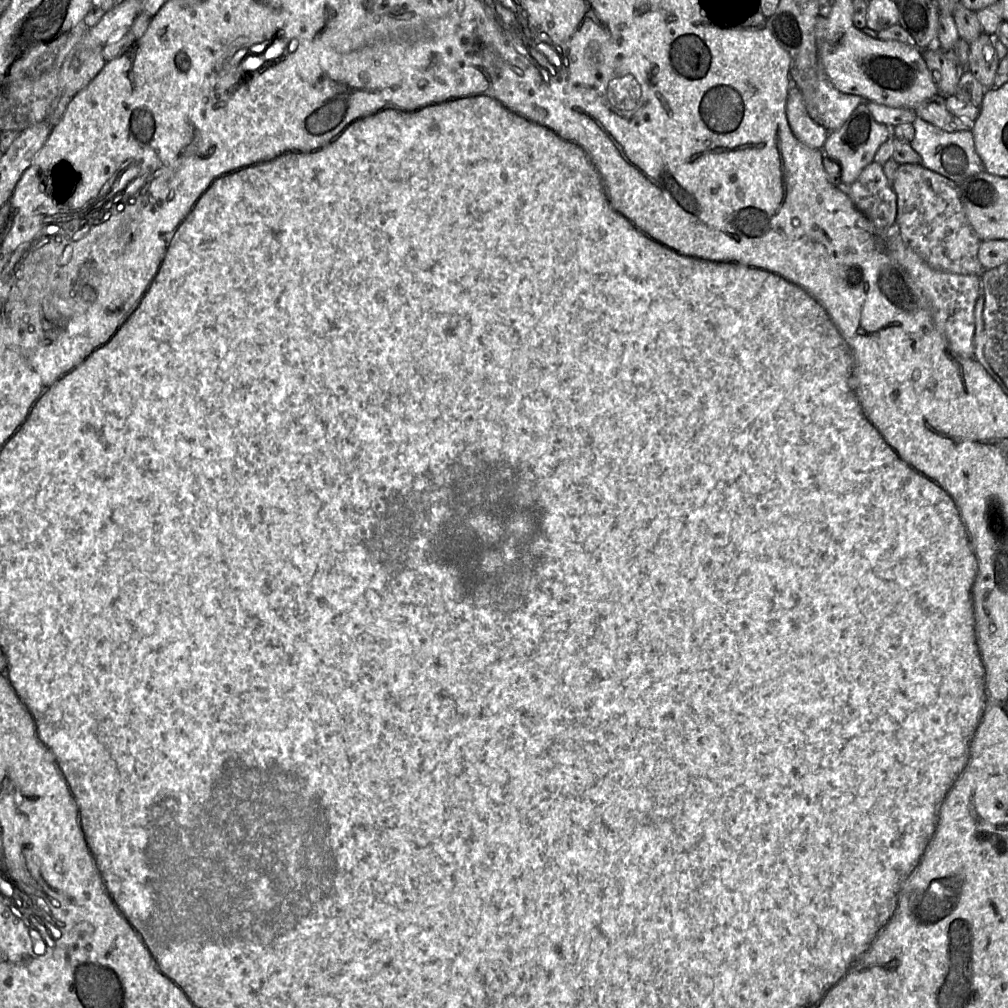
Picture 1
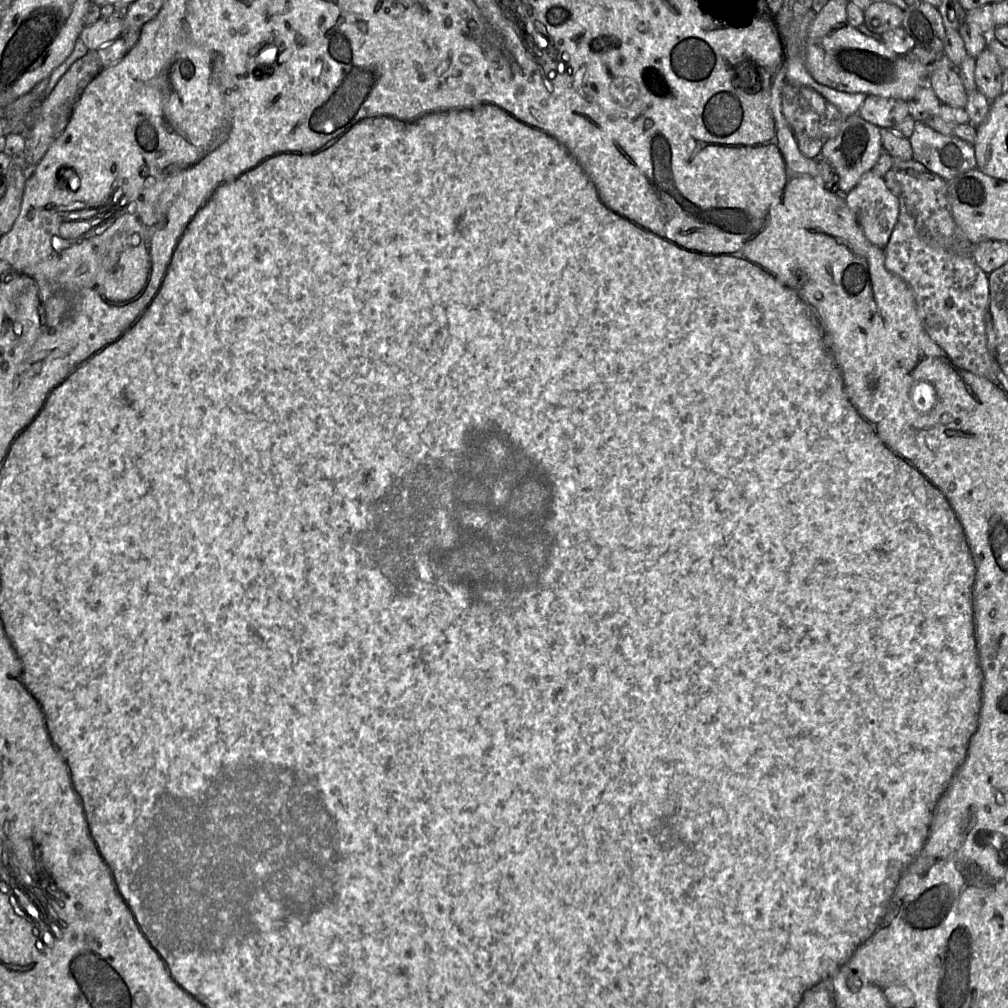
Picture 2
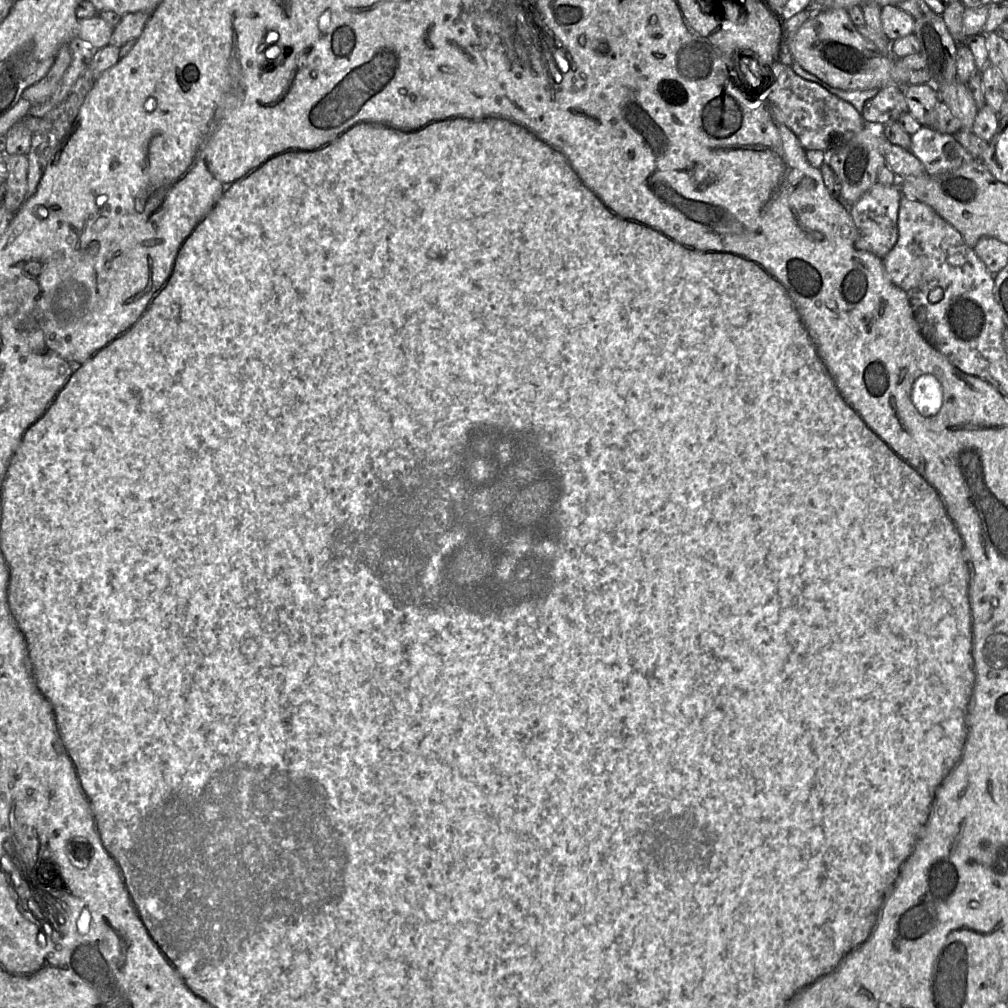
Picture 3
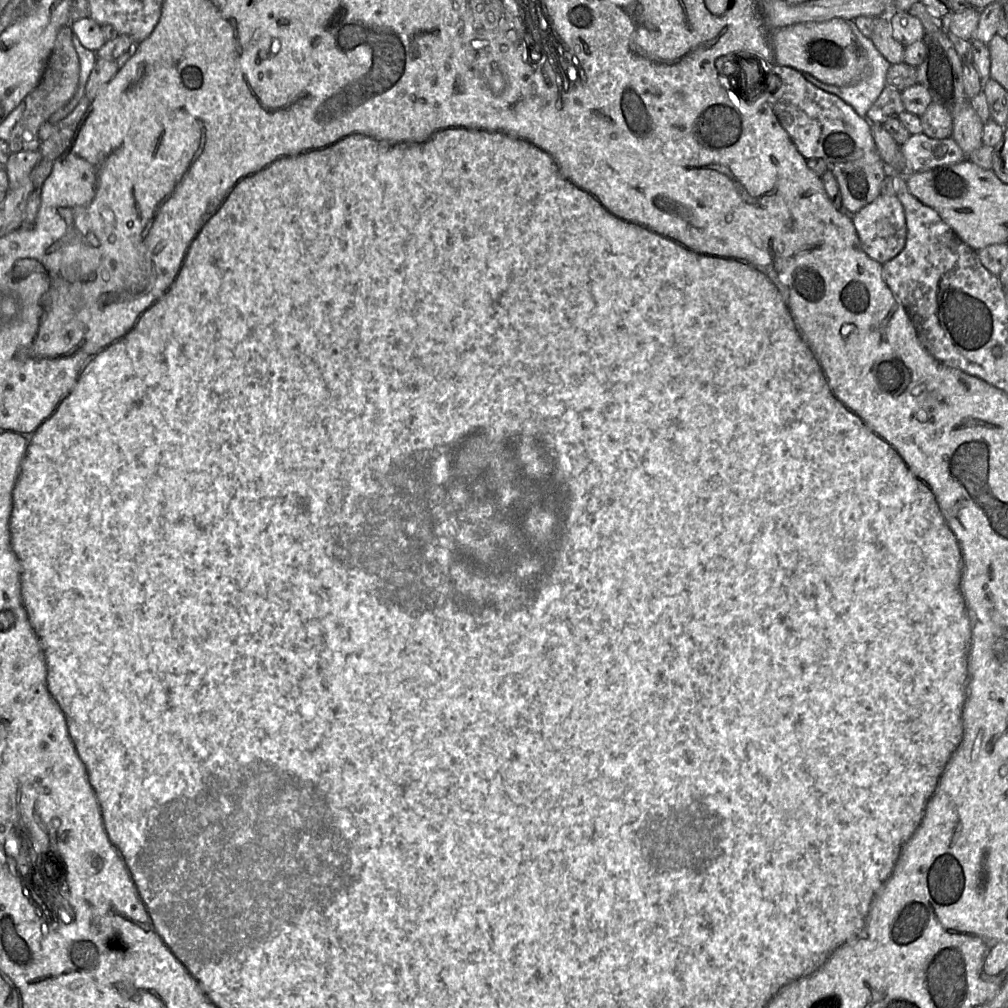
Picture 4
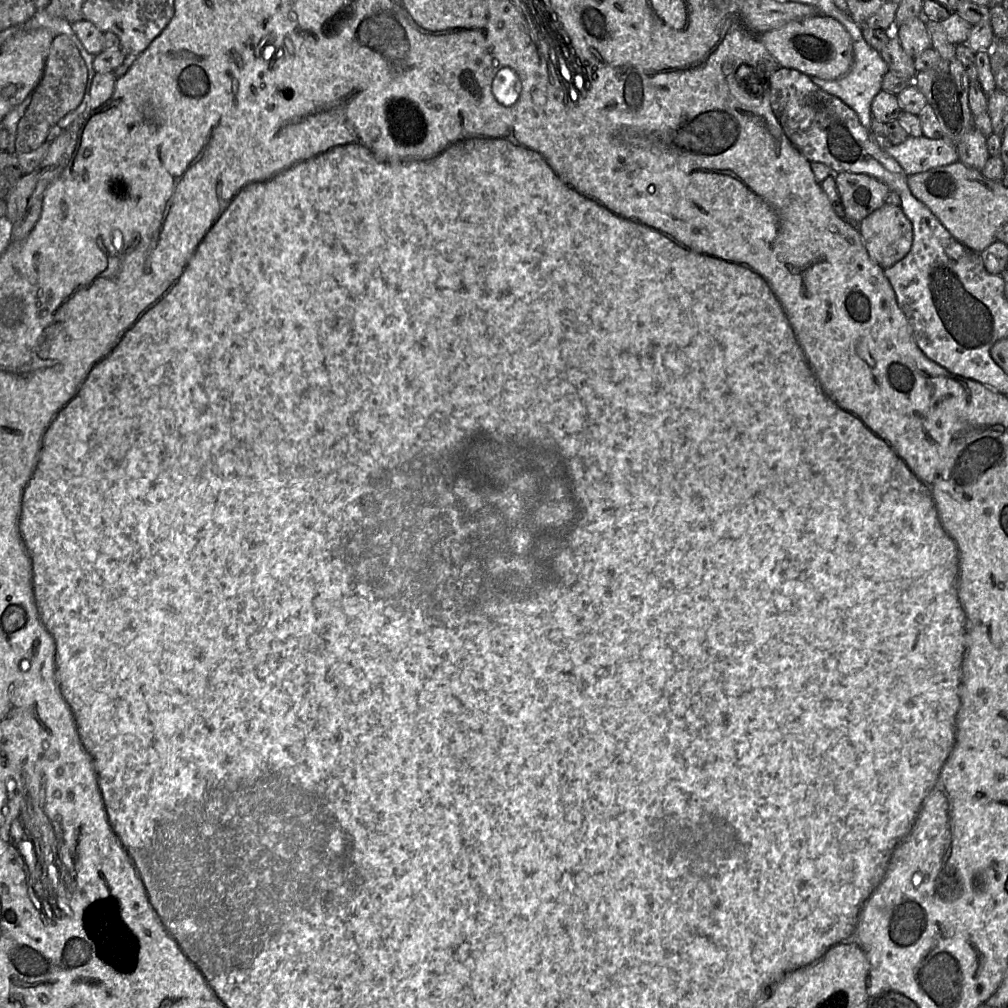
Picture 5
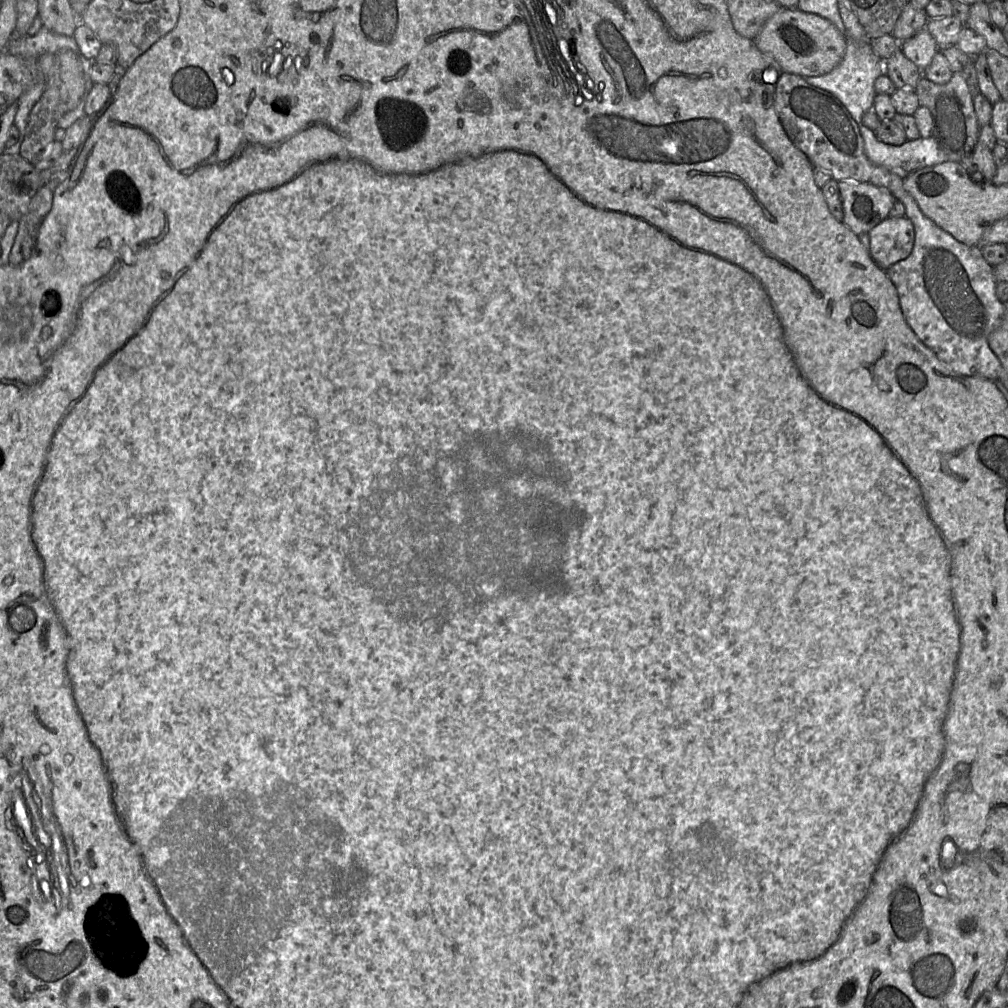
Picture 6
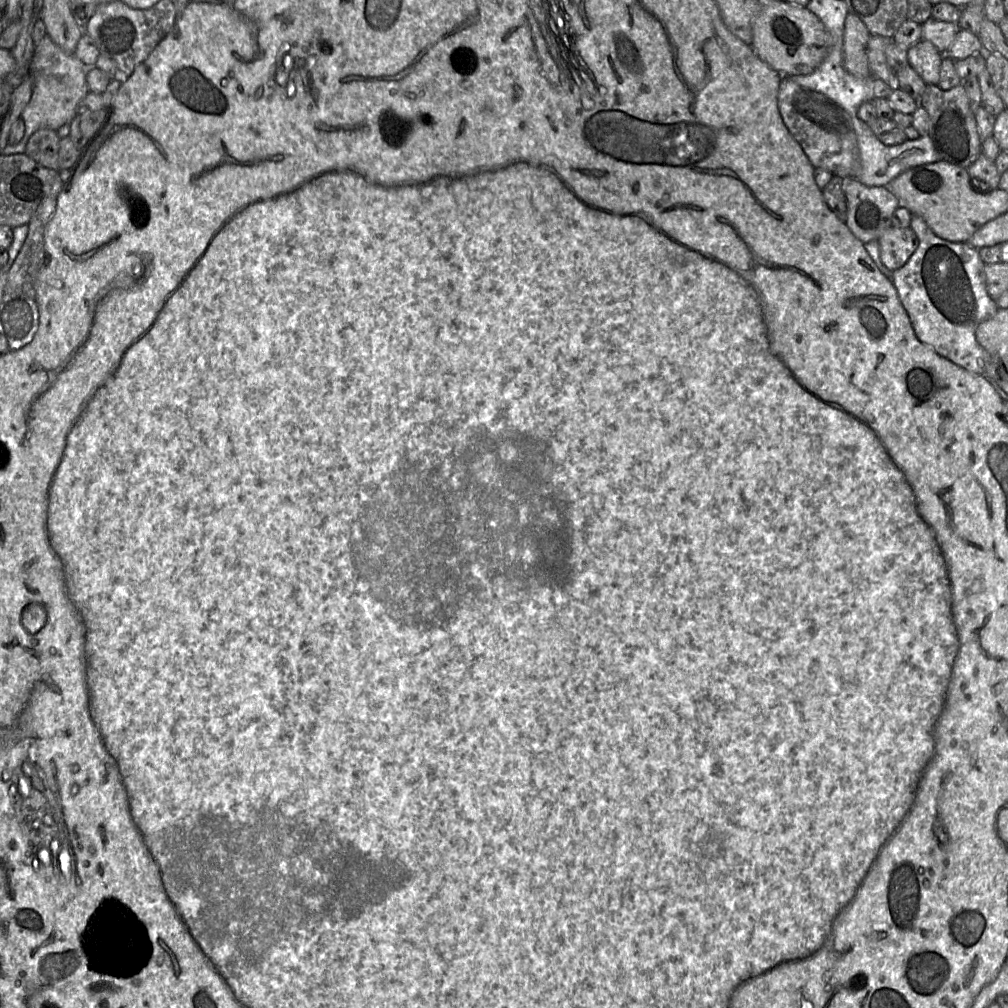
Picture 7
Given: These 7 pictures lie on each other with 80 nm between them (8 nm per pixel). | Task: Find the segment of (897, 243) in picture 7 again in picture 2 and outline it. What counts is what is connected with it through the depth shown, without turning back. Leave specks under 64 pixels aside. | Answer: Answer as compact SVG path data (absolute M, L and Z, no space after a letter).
M872 170L864 173L857 185L847 194L845 202L866 239L874 246L884 249L897 223L900 210L898 197L887 188L884 179Z

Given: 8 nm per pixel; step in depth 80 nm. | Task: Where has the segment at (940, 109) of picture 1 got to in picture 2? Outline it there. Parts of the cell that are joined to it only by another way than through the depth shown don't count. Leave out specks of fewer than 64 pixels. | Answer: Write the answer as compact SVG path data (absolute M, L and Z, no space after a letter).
M929 85L921 86L913 98L907 102L909 114L915 122L921 122L946 136L957 137L971 145L976 139L976 129L968 123L946 122L941 118L941 101Z

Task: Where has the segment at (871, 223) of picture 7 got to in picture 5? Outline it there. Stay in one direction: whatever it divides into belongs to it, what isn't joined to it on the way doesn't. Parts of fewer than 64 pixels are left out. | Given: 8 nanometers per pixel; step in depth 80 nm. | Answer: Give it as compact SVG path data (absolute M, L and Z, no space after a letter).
M850 172L834 174L845 216L854 227L885 204L886 184L865 175Z

